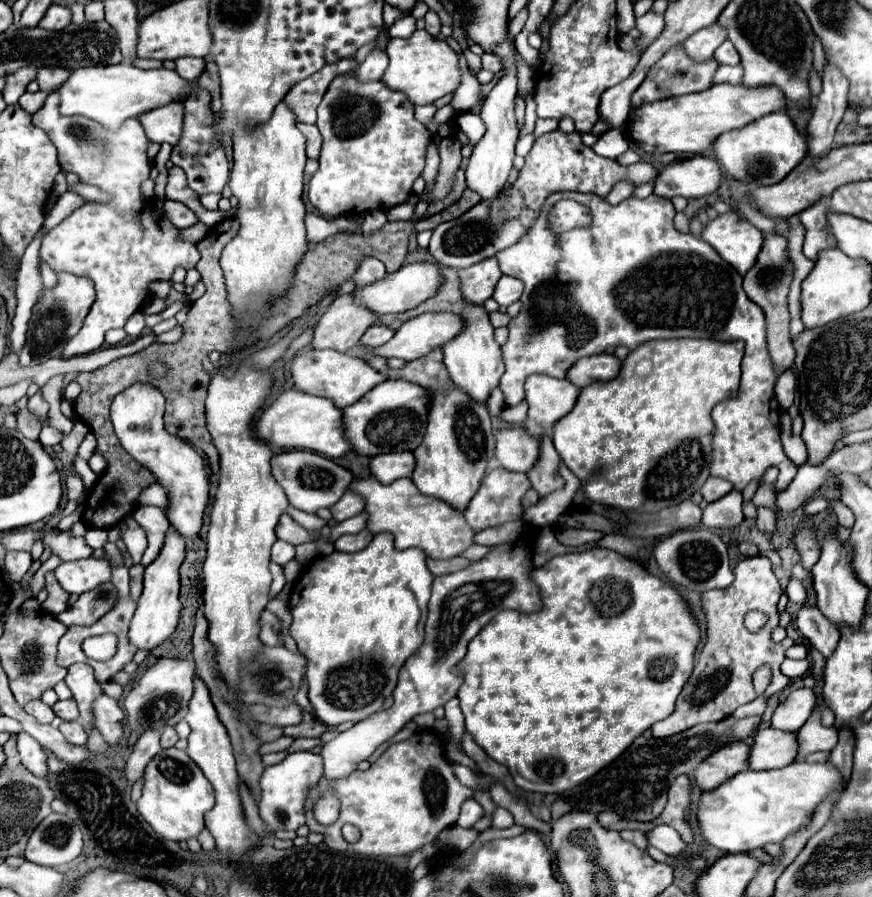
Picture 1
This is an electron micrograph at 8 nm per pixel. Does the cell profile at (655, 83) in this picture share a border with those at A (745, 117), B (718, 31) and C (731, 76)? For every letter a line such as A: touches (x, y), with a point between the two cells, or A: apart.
A: touches (677, 94)
B: touches (693, 57)
C: touches (714, 73)

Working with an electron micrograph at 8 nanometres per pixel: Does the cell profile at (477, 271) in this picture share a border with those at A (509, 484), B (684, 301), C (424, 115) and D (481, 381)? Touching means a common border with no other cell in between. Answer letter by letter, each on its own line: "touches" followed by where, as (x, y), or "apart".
A: apart
B: touches (499, 265)
C: apart
D: touches (471, 301)

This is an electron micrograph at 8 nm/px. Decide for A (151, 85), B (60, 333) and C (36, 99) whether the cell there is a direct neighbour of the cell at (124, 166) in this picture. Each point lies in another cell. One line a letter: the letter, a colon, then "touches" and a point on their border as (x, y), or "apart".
A: touches (87, 117)
B: touches (90, 306)
C: touches (42, 106)

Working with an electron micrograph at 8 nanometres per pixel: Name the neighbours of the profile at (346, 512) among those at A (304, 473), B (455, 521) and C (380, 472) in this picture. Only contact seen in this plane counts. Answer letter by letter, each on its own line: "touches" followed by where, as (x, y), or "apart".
A: touches (339, 499)
B: touches (360, 495)
C: apart

